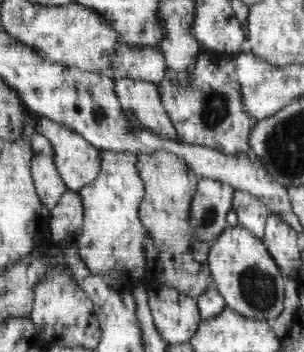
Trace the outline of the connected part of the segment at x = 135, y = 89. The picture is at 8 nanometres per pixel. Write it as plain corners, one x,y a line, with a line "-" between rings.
128,77
113,79
114,90
124,110
131,110
142,126
154,131
158,137
178,143
178,132
163,106
158,84

